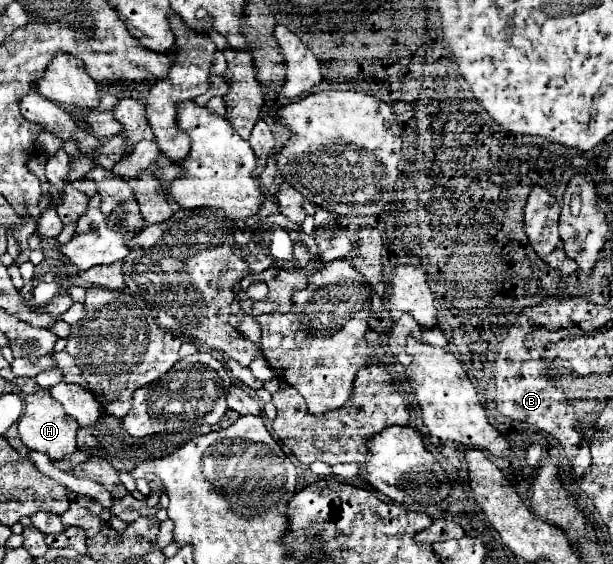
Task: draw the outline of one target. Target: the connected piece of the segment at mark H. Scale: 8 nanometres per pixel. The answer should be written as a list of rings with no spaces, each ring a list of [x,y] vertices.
[[[25,377],[25,406],[20,422],[18,422],[18,436],[20,440],[36,452],[48,454],[52,460],[62,460],[76,452],[76,432],[78,422],[62,410],[61,404],[55,400],[49,390],[40,388],[33,380]]]

